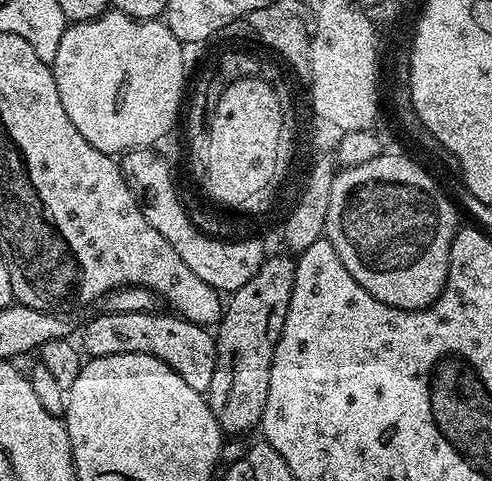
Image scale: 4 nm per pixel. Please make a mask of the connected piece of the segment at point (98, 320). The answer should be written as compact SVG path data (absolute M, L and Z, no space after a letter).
M99 311L99 316L94 316L82 328L82 342L80 348L87 357L111 356L112 354L148 354L152 358L160 358L192 390L206 393L212 382L212 370L216 370L216 346L215 337L210 336L205 327L193 324L182 319L177 314L169 311L161 312L133 312L132 314L120 314L119 312Z

